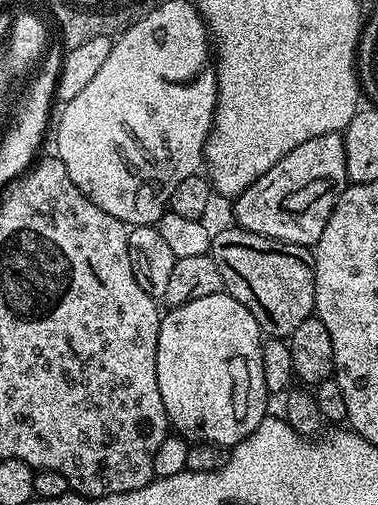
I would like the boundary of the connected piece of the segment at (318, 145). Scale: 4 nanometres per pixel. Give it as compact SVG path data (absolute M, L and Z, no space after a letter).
M338 131L321 133L321 137L309 137L309 141L301 141L297 149L285 153L277 165L273 165L253 185L246 187L241 194L234 196L234 222L247 231L257 233L261 237L276 239L282 243L292 243L310 248L325 233L325 221L329 221L329 213L333 213L333 205L340 191L348 186L349 180L345 169L345 141Z

